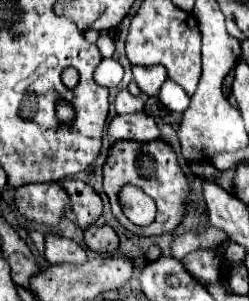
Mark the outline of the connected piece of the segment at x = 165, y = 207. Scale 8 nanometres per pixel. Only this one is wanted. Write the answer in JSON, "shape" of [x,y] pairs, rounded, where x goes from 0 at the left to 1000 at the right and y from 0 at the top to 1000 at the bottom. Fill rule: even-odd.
{"shape":[[[466,468],[442,502],[434,522],[418,535],[418,641],[442,661],[442,688],[458,721],[538,781],[562,787],[610,787],[610,781],[643,781],[643,774],[675,774],[691,767],[731,714],[739,714],[739,668],[755,648],[755,595],[747,575],[731,568],[731,555],[715,548],[707,508],[691,502],[691,488],[675,488],[659,468],[610,468],[610,475],[546,475],[546,468]],[[498,615],[546,615],[562,621],[594,654],[618,661],[635,708],[618,741],[562,754],[538,748],[506,728],[506,714],[490,708],[490,688],[474,674],[474,641]]]}

